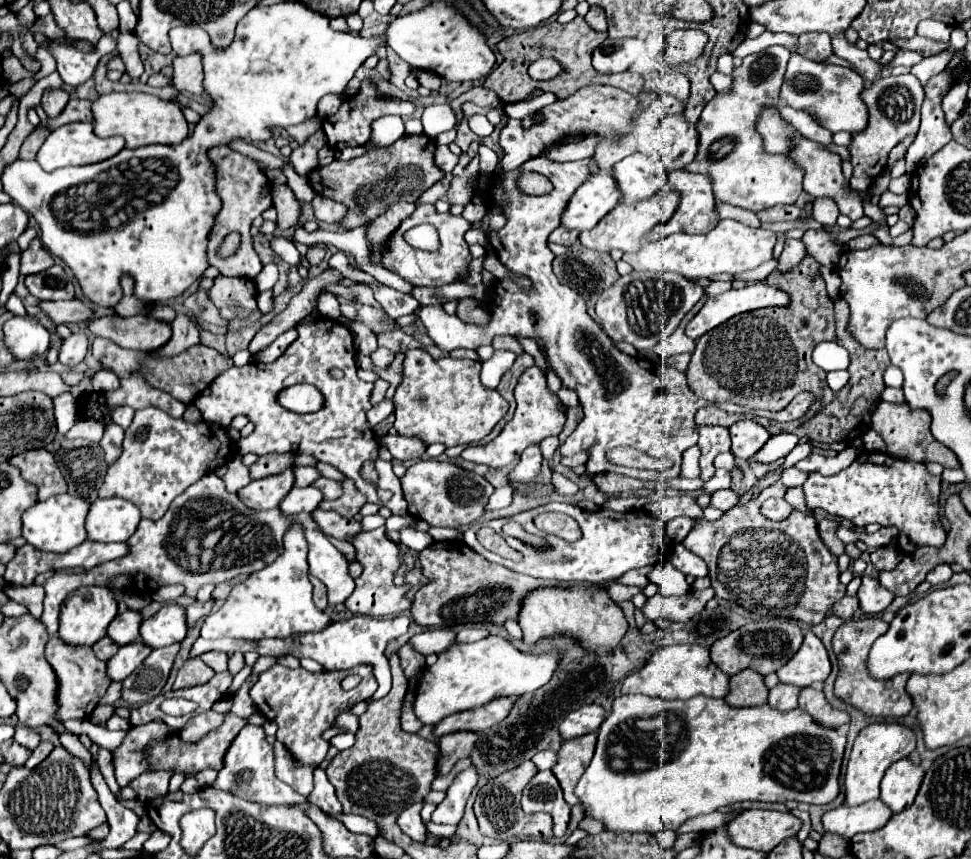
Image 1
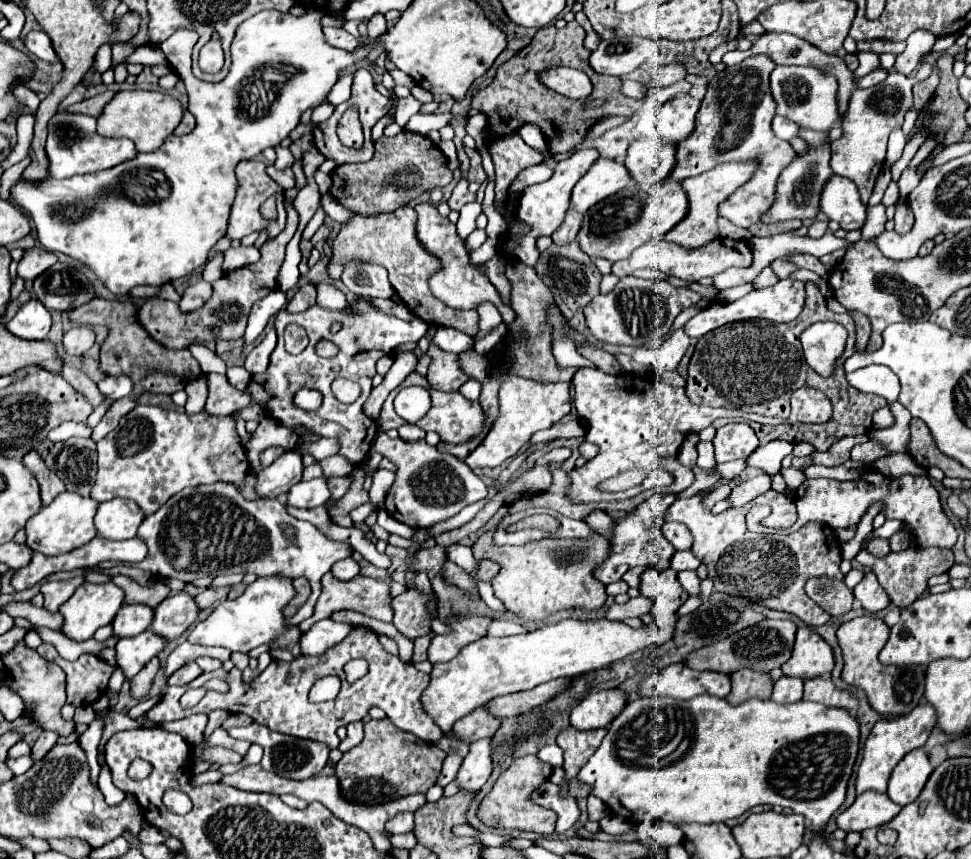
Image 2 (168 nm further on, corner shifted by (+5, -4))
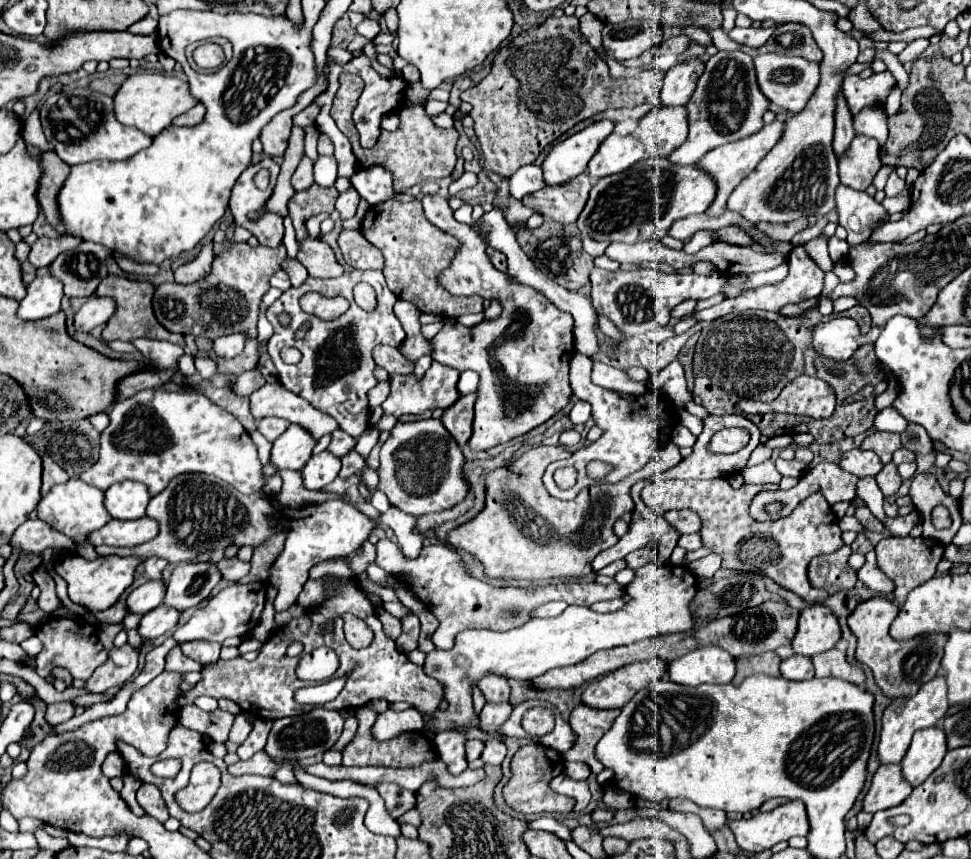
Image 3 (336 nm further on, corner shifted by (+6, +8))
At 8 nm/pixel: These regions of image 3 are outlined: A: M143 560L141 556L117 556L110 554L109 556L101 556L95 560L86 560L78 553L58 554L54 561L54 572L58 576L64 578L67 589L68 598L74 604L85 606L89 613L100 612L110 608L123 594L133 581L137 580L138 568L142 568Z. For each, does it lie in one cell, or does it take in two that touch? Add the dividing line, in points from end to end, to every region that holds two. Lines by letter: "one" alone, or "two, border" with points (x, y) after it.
A: one

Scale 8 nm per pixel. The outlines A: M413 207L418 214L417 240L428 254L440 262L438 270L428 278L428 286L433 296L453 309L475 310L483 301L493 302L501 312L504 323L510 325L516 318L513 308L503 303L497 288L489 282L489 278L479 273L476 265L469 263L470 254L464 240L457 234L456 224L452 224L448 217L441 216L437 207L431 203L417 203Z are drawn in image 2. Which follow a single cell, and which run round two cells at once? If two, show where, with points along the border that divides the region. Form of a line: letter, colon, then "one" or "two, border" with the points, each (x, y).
A: one

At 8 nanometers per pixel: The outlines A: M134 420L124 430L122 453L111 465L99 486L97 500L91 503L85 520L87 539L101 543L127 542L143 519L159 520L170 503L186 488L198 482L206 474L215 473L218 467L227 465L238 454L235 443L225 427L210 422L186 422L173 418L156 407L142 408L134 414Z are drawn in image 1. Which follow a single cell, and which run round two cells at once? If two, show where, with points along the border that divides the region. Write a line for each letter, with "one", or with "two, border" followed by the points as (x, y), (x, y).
A: two, border (97, 497), (123, 497), (131, 501), (140, 510), (140, 515), (143, 518)

